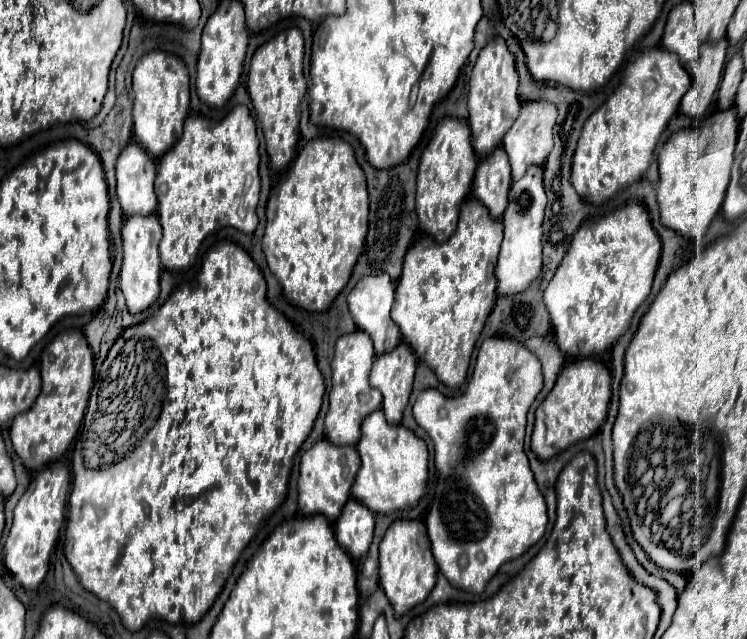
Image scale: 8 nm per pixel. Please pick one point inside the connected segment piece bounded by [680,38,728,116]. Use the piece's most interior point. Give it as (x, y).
(706, 71)

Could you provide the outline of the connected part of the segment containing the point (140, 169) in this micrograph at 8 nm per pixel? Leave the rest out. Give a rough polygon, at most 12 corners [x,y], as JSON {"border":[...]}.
{"border":[[136,142],[116,160],[126,216],[156,212],[156,162]]}

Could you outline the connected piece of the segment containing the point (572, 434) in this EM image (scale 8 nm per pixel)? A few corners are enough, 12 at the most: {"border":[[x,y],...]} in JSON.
{"border":[[570,360],[536,408],[532,450],[548,460],[600,430],[610,372]]}

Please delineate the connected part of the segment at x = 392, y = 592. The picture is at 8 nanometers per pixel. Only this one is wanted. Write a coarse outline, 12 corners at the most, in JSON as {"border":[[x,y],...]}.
{"border":[[396,520],[380,544],[380,586],[396,616],[436,582],[426,526]]}

